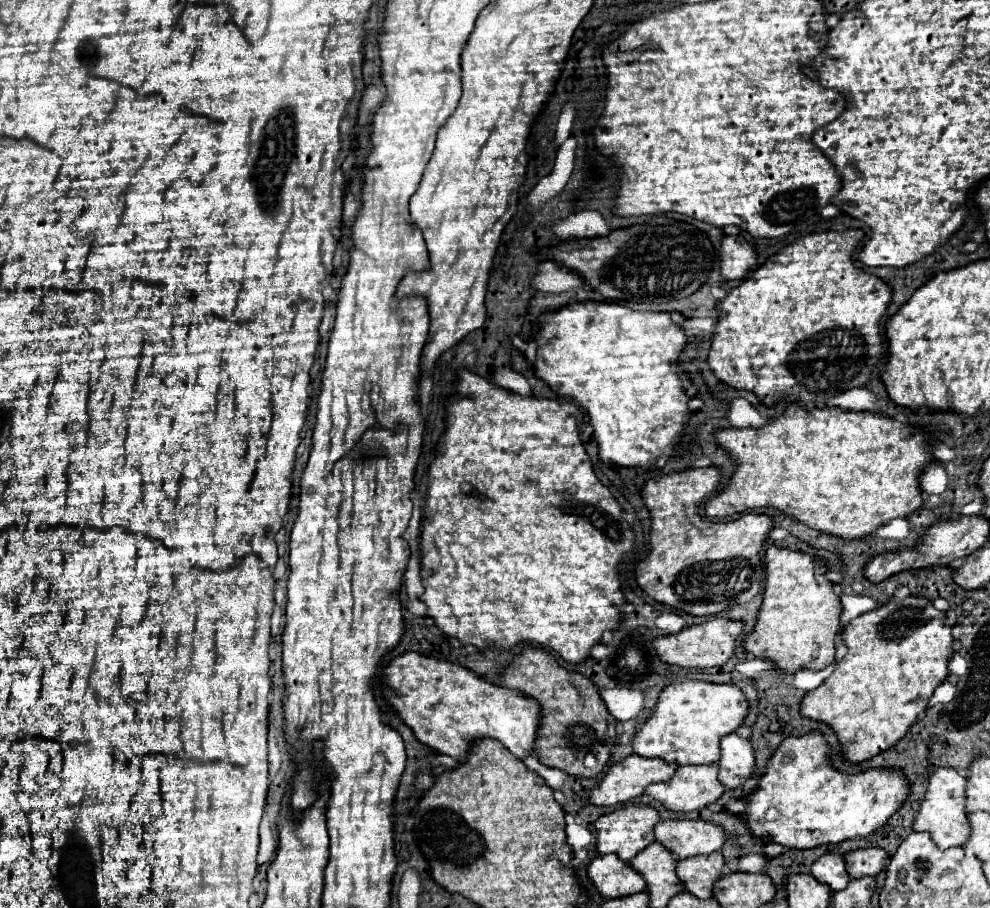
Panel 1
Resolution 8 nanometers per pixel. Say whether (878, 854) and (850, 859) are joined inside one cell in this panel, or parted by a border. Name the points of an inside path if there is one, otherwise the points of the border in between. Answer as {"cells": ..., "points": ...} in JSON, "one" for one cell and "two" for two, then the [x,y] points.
{"cells":"one","points":[[852,857]]}

